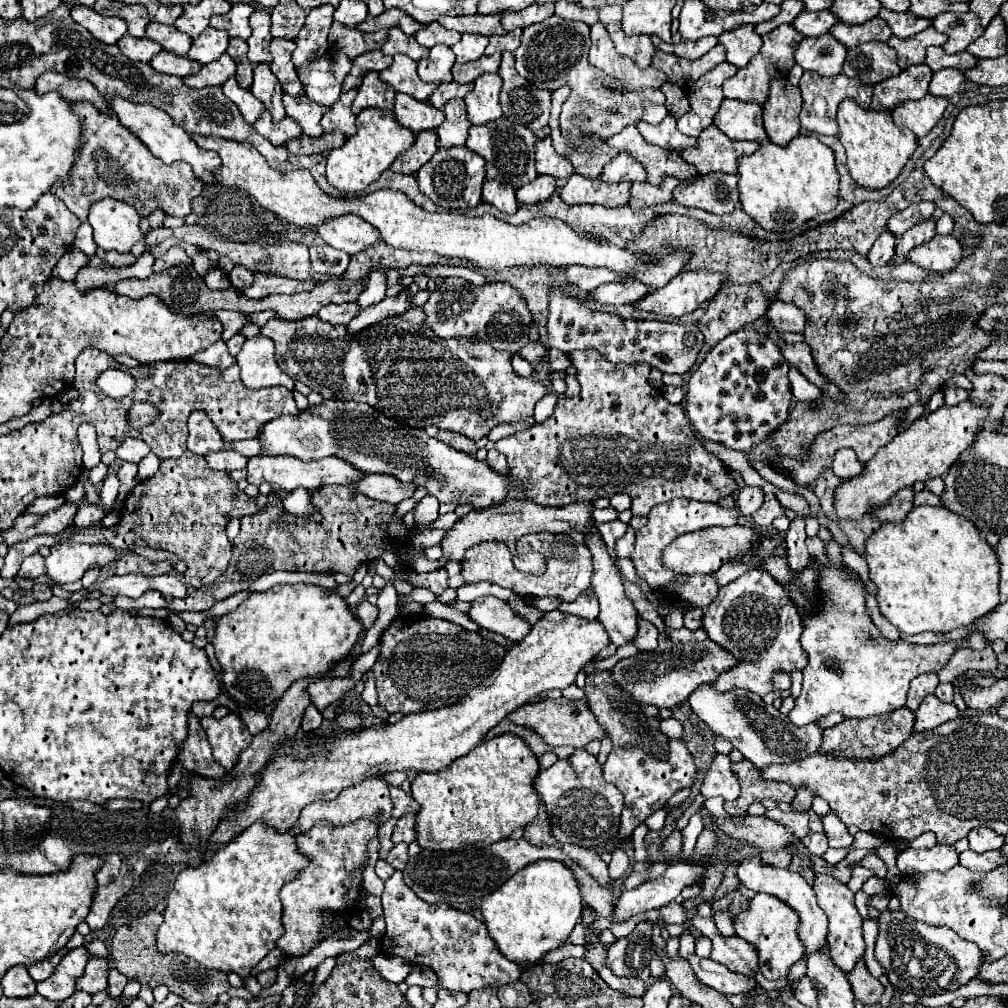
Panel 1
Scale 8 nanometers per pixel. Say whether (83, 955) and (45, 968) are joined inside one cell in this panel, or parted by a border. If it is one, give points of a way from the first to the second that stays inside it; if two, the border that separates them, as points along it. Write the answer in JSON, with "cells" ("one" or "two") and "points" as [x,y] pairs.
{"cells":"two","points":[[36,982],[48,979],[55,972],[61,959],[70,950]]}

